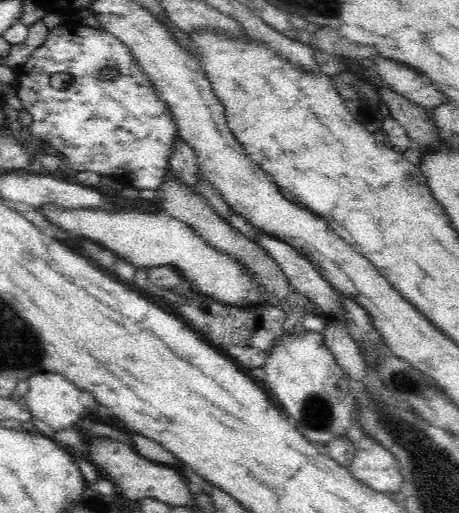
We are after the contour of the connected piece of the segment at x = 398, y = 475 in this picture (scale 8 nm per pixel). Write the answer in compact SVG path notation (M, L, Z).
M364 433L364 439L356 444L356 454L349 466L349 473L360 482L368 485L378 492L390 494L390 492L400 492L402 486L402 473L396 457L388 452L378 441L374 441L372 436Z

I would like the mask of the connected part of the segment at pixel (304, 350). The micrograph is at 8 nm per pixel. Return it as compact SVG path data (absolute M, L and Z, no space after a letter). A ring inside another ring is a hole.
M298 326L295 330L285 331L276 346L272 346L262 367L267 373L264 386L270 389L276 400L280 400L285 413L308 441L323 448L337 436L348 434L355 397L351 390L337 390L336 384L348 383L350 378L324 344L321 332L303 330Z

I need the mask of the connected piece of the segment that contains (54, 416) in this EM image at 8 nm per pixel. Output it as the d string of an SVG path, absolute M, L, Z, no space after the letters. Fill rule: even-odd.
M54 372L33 374L27 381L29 389L24 398L32 416L46 422L54 431L74 428L85 410L80 403L82 388Z

